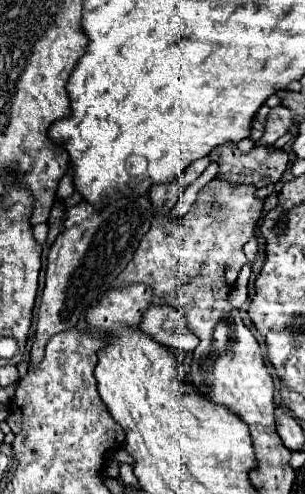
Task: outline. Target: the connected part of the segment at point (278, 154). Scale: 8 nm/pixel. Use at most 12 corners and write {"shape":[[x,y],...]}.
{"shape":[[235,142],[209,158],[221,178],[255,184],[279,182],[289,160],[283,150],[255,146],[243,154]]}

